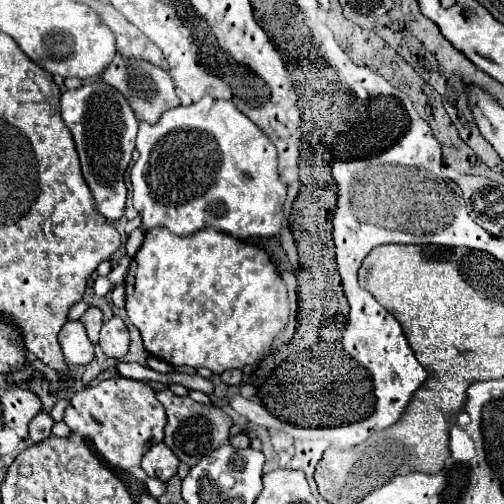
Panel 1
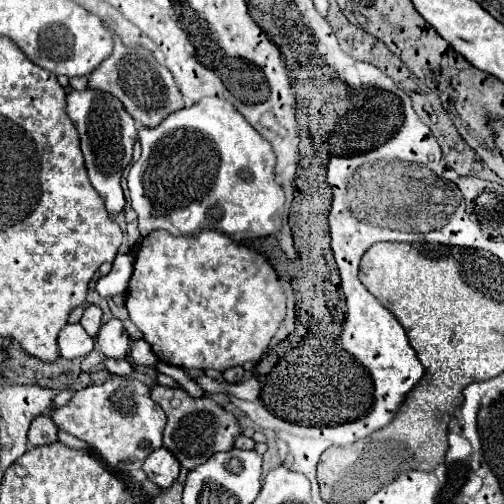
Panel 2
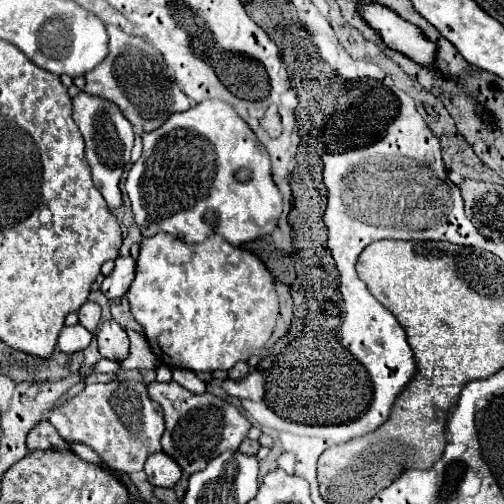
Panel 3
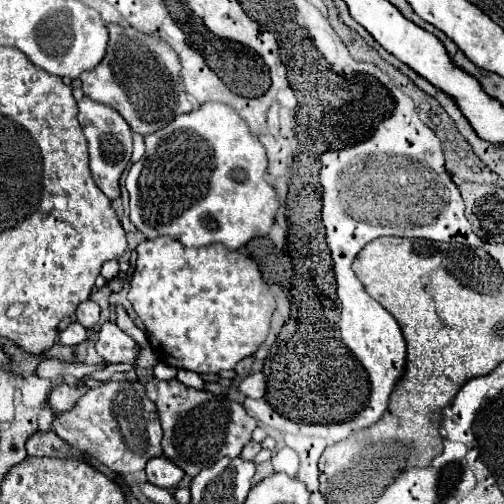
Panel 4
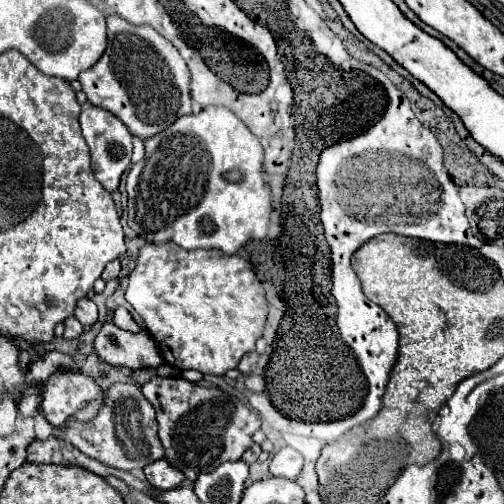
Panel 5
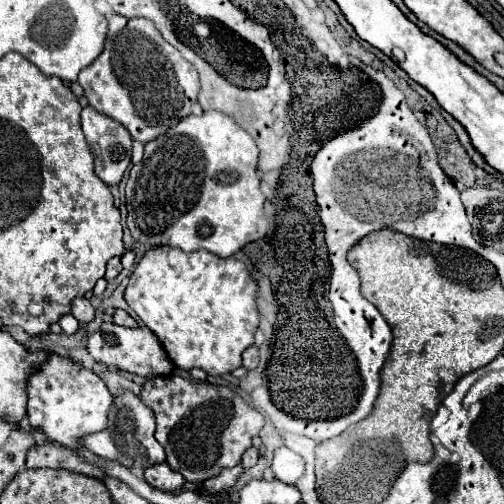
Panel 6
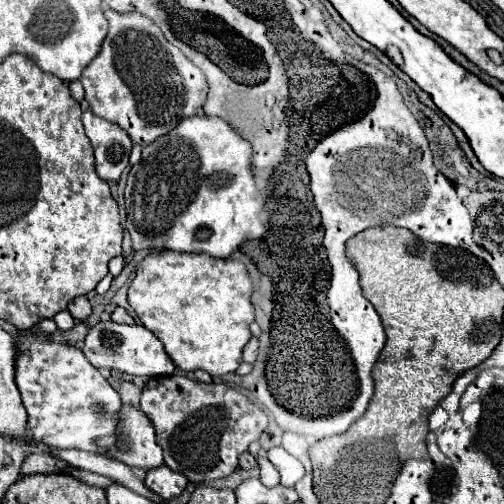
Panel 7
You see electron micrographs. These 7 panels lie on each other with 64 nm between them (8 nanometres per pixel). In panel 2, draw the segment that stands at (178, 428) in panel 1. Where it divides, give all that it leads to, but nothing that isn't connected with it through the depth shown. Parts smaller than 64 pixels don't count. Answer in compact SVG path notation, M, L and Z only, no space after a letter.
M156 386L152 388L152 400L158 402L168 416L168 424L164 428L164 446L188 470L196 468L198 464L204 464L204 460L208 460L208 456L216 452L230 450L234 446L236 436L240 434L238 420L208 396L192 398L182 388L172 390L166 386Z

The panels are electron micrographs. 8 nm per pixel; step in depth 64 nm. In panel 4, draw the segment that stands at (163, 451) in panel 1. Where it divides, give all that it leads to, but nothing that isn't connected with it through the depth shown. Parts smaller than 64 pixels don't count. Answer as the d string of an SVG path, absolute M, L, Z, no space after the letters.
M156 456L148 460L146 474L148 474L148 482L160 488L176 488L184 476L184 472L166 456Z

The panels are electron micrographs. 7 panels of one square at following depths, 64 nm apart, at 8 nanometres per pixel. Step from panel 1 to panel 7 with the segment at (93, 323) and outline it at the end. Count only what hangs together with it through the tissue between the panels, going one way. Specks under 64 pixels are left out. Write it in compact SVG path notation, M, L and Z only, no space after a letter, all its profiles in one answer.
M86 296L74 298L72 304L68 306L68 310L70 310L70 314L72 314L76 320L80 320L80 322L86 322L86 318L92 314L92 306L90 306L90 302L88 302Z

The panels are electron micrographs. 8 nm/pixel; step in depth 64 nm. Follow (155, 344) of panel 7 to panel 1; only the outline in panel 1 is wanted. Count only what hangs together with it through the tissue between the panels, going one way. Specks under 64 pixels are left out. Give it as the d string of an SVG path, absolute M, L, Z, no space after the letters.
M112 316L108 322L104 322L98 344L104 350L104 354L110 358L120 360L126 356L126 352L130 348L130 336L128 336L128 328L122 322L122 318Z

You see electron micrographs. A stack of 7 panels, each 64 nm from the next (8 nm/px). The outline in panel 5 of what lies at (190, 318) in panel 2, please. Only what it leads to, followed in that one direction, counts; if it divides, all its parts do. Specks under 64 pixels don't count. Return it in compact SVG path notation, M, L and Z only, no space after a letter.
M160 242L160 244L144 244L138 252L138 258L136 258L136 266L130 274L130 284L128 284L128 290L126 290L126 300L132 304L132 308L138 312L138 316L144 320L146 324L146 330L148 334L152 336L152 340L156 342L162 358L166 364L178 368L178 370L198 370L202 374L214 374L214 376L222 376L226 370L230 368L236 368L240 358L252 350L256 350L256 340L262 336L264 332L264 324L266 324L266 316L268 316L268 300L266 300L266 294L264 294L264 286L262 282L256 278L256 272L252 268L252 264L248 260L244 260L242 256L238 254L224 254L220 250L184 250L180 248L178 244L172 244L172 242Z

